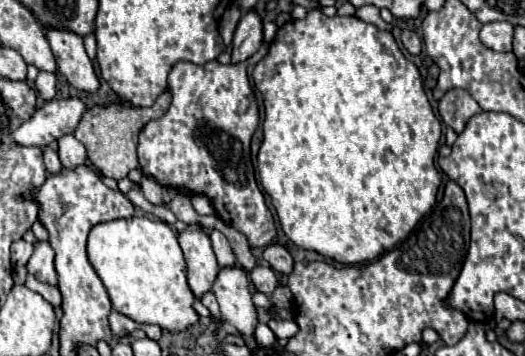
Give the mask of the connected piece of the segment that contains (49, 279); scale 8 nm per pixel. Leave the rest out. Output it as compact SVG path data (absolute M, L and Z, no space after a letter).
M31 229L25 234L23 239L34 245L34 255L30 257L26 269L40 281L56 285L56 269L54 269L54 251L48 241L38 241Z

